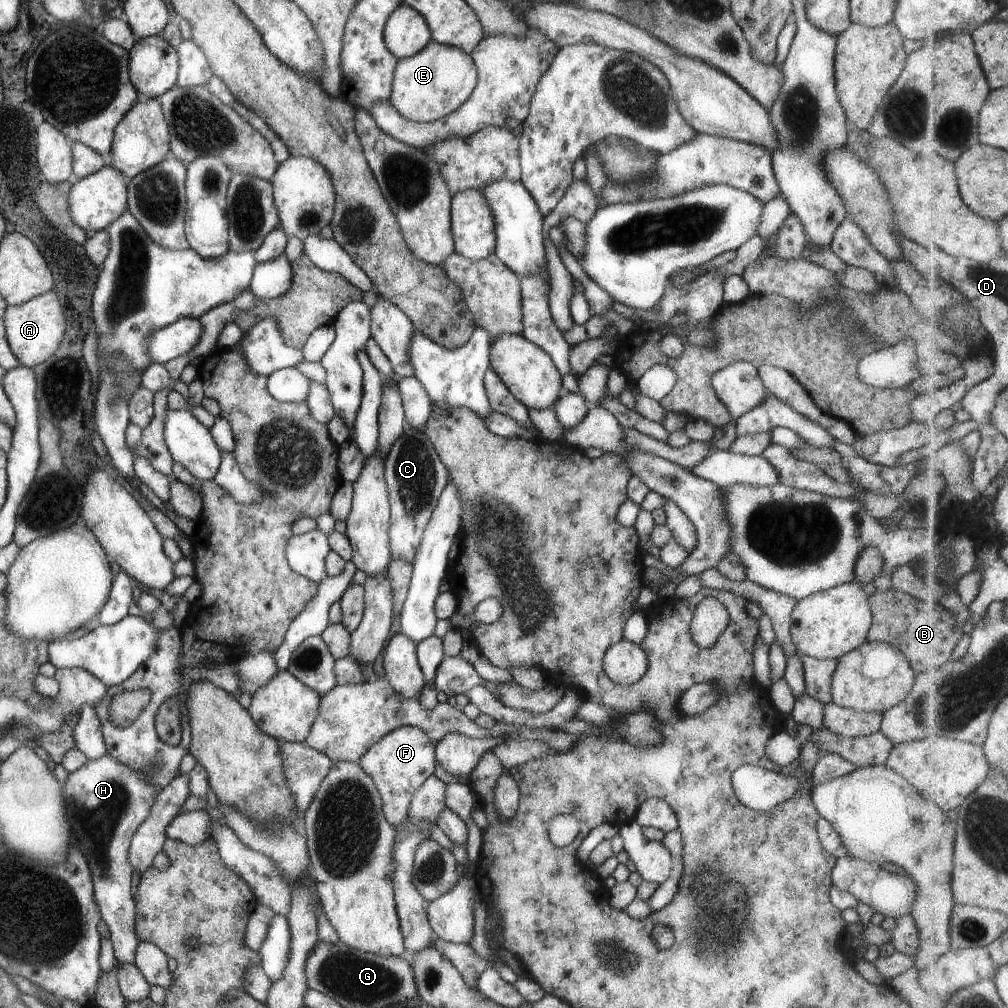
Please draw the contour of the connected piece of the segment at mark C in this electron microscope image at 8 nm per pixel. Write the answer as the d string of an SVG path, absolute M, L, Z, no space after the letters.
M405 425L399 438L391 444L384 458L384 480L389 505L389 552L393 560L412 562L421 542L421 534L429 522L441 491L449 479L449 472L439 460L433 444L423 430Z

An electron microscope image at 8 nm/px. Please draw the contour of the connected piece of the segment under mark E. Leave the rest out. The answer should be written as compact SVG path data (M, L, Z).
M429 41L419 52L397 59L393 70L389 104L399 116L418 123L428 123L453 112L473 90L477 69L470 54L459 48Z

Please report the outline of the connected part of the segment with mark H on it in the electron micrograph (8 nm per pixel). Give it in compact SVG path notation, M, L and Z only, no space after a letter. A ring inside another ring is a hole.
M107 753L97 760L87 759L81 768L68 773L61 784L71 841L89 866L100 918L109 932L115 960L121 964L133 964L138 942L134 930L135 904L131 900L133 872L127 860L127 848L133 832L149 814L149 808L153 806L159 791L147 779L141 778L139 772L119 764Z

